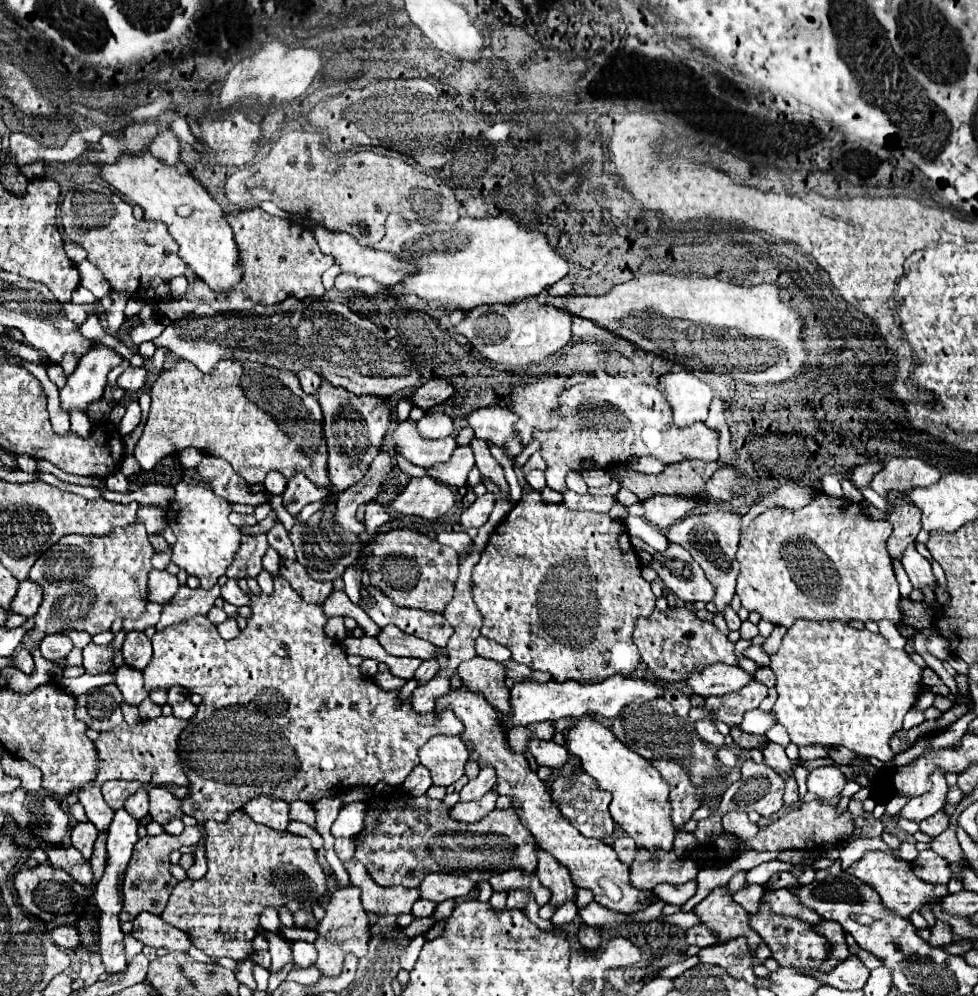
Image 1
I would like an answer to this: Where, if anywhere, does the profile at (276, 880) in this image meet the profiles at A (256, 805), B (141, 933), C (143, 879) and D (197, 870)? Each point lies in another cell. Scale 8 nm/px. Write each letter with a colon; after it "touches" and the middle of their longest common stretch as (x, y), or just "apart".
A: touches (260, 823)
B: touches (178, 929)
C: touches (168, 898)
D: touches (206, 864)

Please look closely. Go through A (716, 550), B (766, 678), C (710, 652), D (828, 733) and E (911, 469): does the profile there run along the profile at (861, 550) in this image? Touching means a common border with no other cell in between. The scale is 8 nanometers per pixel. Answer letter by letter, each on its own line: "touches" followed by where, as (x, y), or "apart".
A: touches (738, 561)
B: apart
C: apart
D: touches (818, 620)
E: apart

